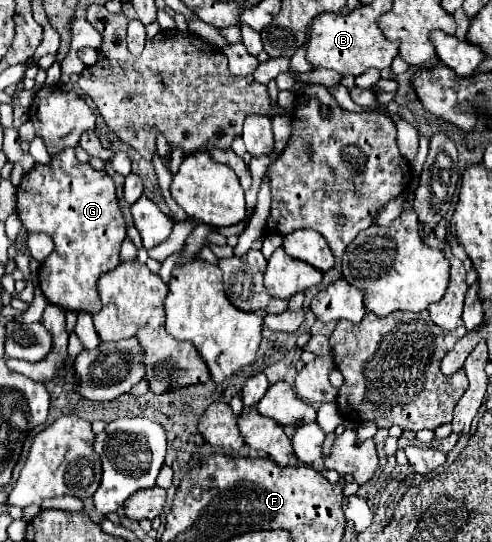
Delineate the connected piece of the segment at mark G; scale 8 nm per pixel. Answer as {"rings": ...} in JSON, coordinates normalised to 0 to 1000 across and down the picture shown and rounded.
{"rings":[[[132,275],[124,290],[108,290],[104,304],[75,304],[59,315],[43,341],[35,345],[35,397],[59,430],[91,430],[108,441],[108,467],[79,493],[79,530],[100,559],[128,566],[136,574],[197,577],[205,570],[205,552],[197,541],[197,518],[209,504],[230,500],[242,489],[246,445],[258,434],[254,404],[242,389],[234,338],[213,315],[193,315],[181,301],[161,301],[148,275]]]}

